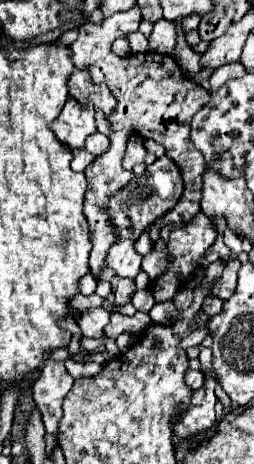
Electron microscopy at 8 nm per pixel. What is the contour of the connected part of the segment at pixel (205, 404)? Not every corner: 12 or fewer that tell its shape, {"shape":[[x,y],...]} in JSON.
{"shape":[[214,387],[192,393],[192,403],[172,425],[176,441],[206,431],[216,423]]}

